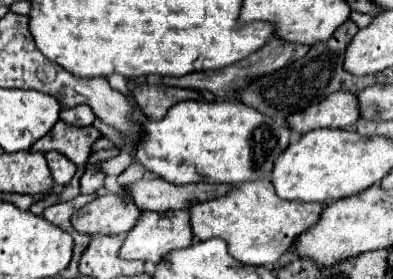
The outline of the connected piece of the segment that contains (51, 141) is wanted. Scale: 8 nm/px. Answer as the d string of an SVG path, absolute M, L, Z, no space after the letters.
M58 121L42 139L38 139L30 151L34 153L48 153L48 151L58 151L66 155L72 163L76 165L86 165L90 153L92 153L92 143L100 139L100 131L94 127L72 127L62 121Z

